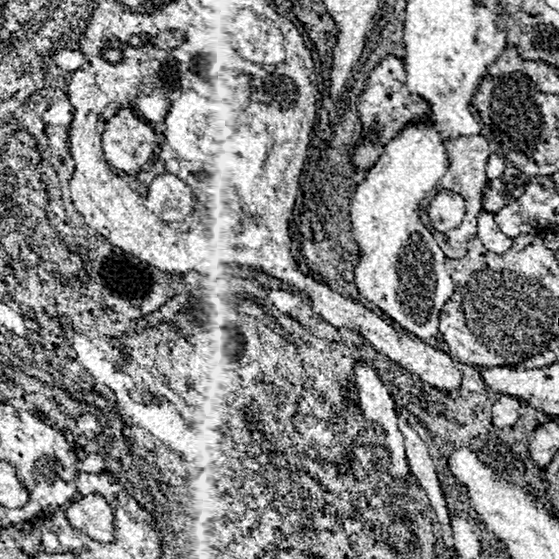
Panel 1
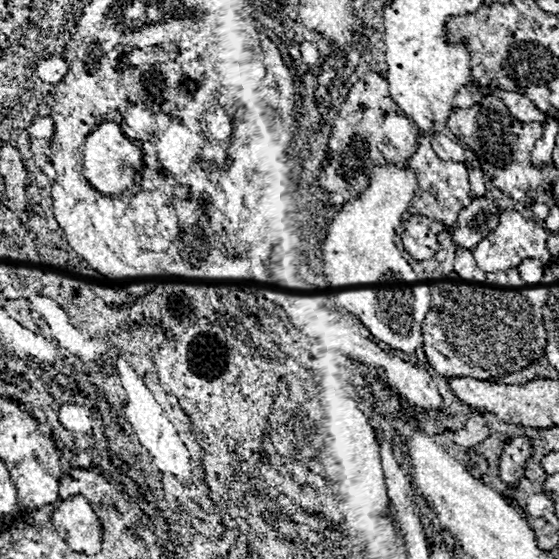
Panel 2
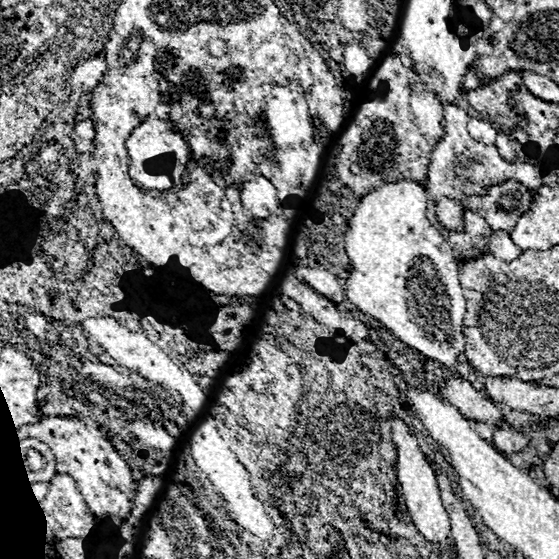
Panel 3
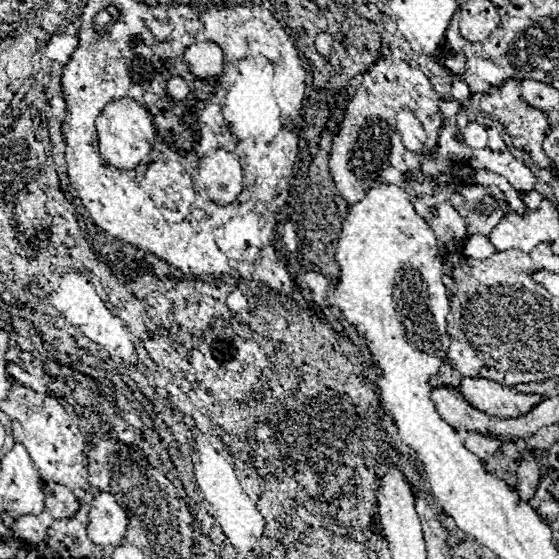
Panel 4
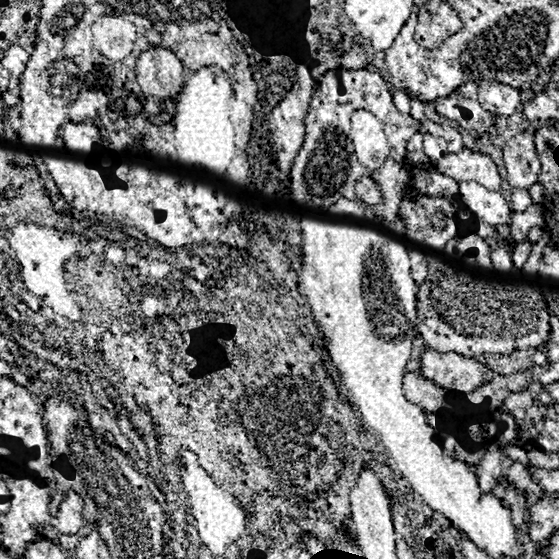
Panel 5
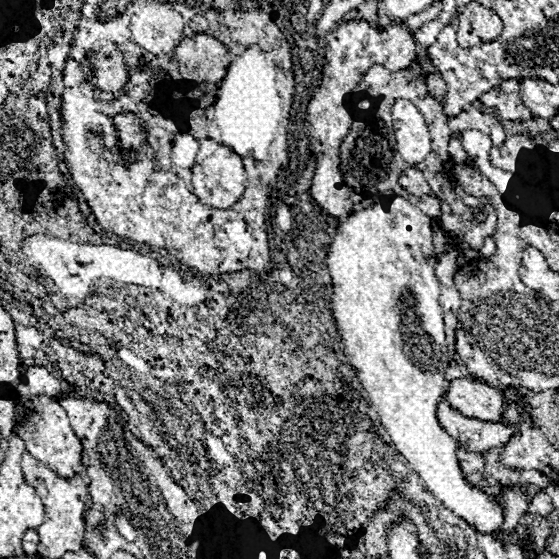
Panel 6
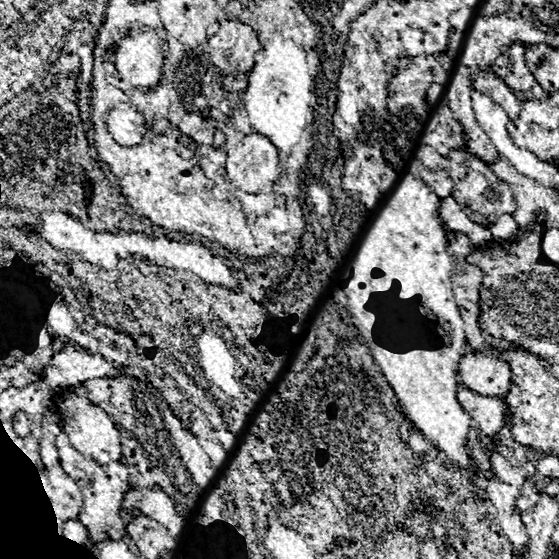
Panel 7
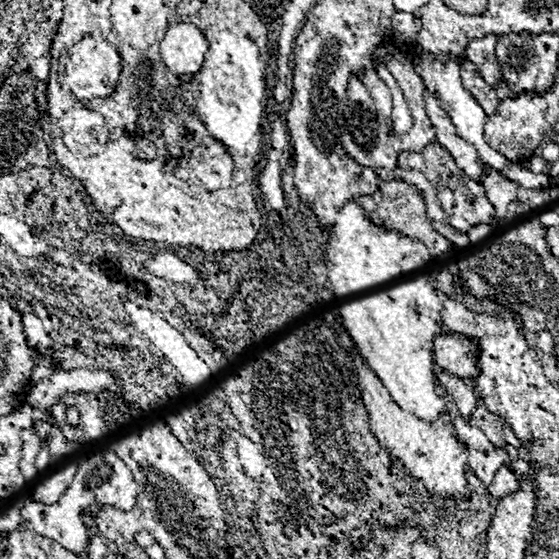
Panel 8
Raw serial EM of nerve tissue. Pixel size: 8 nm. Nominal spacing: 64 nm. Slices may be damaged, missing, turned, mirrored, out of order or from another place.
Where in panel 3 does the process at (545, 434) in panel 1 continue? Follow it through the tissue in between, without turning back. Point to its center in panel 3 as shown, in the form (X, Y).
(557, 465)

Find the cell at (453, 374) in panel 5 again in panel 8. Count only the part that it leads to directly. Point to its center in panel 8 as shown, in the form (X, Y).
(457, 356)

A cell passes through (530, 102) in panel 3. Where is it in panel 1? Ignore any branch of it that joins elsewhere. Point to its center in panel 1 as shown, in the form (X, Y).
(538, 143)

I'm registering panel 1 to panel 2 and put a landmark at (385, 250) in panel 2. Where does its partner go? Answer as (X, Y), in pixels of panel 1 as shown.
(406, 220)

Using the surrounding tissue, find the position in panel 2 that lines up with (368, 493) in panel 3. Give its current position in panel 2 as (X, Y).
(319, 499)

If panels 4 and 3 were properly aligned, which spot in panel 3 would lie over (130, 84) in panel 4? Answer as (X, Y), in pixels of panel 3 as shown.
(158, 106)

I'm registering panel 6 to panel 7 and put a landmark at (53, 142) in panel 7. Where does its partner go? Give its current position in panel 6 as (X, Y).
(23, 156)

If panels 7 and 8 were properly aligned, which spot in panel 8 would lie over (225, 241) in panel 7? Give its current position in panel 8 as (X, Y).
(191, 247)

